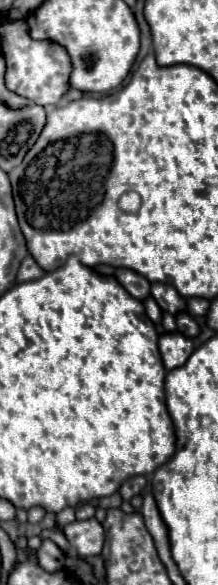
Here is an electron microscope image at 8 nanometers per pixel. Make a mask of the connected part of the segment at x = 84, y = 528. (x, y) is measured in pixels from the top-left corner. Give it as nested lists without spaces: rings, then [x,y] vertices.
[[[97,519],[73,521],[63,527],[63,535],[69,541],[69,545],[77,549],[81,557],[99,555],[103,549],[103,541],[105,541],[103,525]]]

